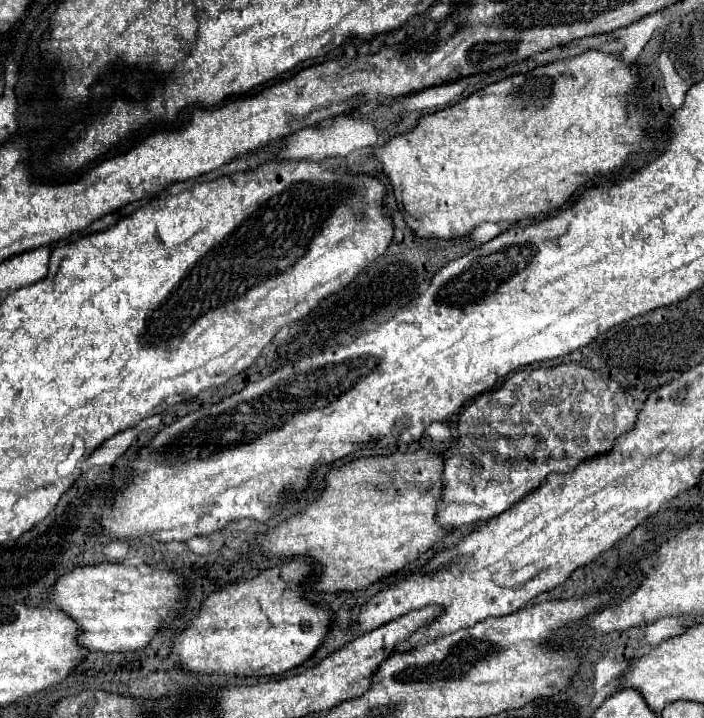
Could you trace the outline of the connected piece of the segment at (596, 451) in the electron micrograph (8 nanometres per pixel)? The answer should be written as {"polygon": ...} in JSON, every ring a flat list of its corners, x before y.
{"polygon":[[564,363,564,365,556,365,556,367,548,367,548,369,530,369,530,371,518,371,518,373,510,375,500,387,496,387,492,391,486,391,486,393,478,395,476,399,472,399,460,415,460,425,458,425,460,439,456,443,452,443,452,447,448,449,450,457,446,459,446,465,444,465,444,495,442,495,442,501,440,501,440,507,438,507,438,523,446,525,446,527,452,527,452,529,458,529,462,525,472,525,476,521,488,521,492,517,498,517,500,513,512,509,522,497,536,491,538,485,542,481,546,481,546,477,550,473,572,473,578,463,582,463,590,457,608,453,614,447,614,439,634,427,636,417,638,417,638,405,636,405,634,397,628,391,624,391,610,377,606,377,602,373,596,373,592,369,586,369,582,365]]}

